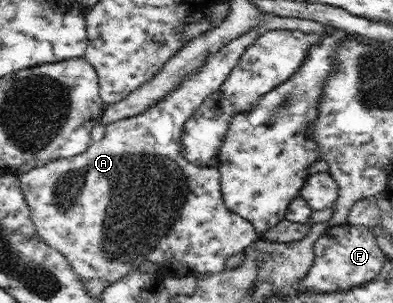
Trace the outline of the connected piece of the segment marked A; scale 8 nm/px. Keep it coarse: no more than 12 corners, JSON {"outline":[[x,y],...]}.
{"outline":[[260,33],[83,154],[16,173],[84,282],[218,274],[257,239],[186,121]]}

